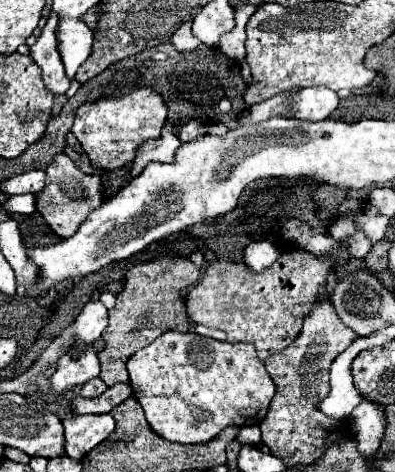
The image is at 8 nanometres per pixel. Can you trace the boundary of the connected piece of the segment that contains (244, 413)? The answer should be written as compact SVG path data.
M167 331L127 361L129 383L151 429L175 443L207 443L227 425L259 425L275 385L253 345Z

